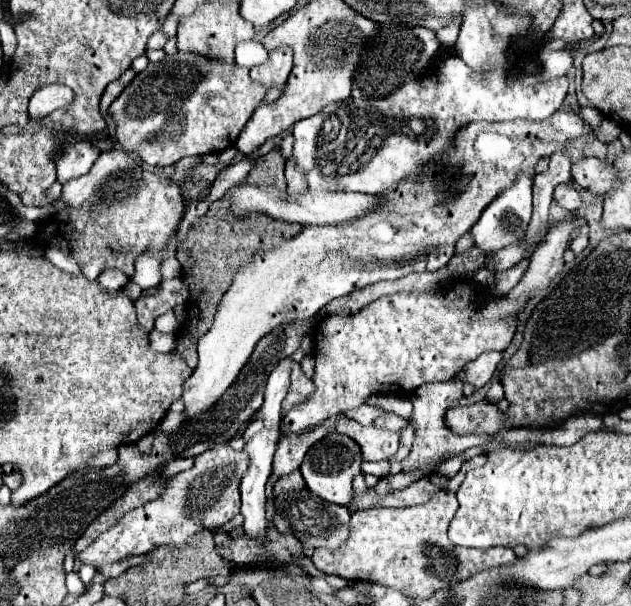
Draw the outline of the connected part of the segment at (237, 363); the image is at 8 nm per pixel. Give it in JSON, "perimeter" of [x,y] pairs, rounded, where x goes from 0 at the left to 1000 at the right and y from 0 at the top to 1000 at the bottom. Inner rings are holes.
{"perimeter":[[[883,182],[857,201],[746,201],[743,208],[724,215],[693,264],[667,274],[667,287],[661,284],[658,294],[642,294],[629,310],[601,320],[597,340],[588,343],[578,356],[531,373],[483,373],[474,389],[445,399],[445,406],[433,413],[407,419],[395,436],[376,446],[366,475],[357,482],[347,502],[338,541],[312,564],[315,601],[293,630],[290,647],[293,690],[306,690],[325,673],[334,673],[391,601],[404,568],[445,531],[499,521],[518,498],[550,488],[553,482],[582,469],[594,469],[601,462],[629,462],[651,449],[689,449],[708,439],[721,419],[721,399],[759,363],[769,340],[778,337],[778,330],[810,307],[826,287],[848,287],[848,271],[857,257],[873,257],[883,244],[892,244],[921,224],[924,215],[924,195],[895,182]]]}

